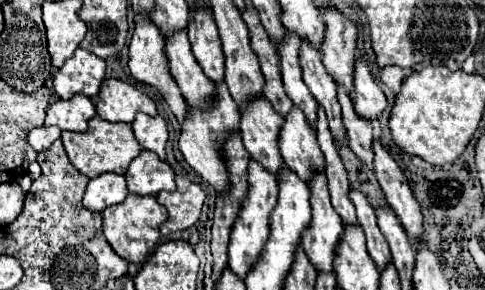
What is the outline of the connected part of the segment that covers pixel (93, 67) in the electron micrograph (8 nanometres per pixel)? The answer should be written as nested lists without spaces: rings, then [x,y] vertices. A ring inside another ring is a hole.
[[[77,49],[71,59],[55,73],[53,89],[61,99],[71,99],[75,93],[95,97],[105,77],[105,61],[85,49]]]

